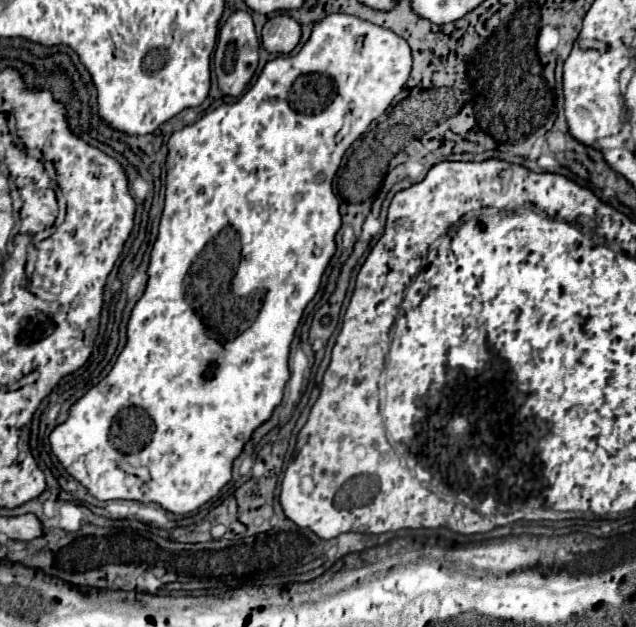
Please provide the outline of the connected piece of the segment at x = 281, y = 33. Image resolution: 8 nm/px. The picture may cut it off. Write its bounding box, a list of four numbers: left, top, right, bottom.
[262,16,302,54]

